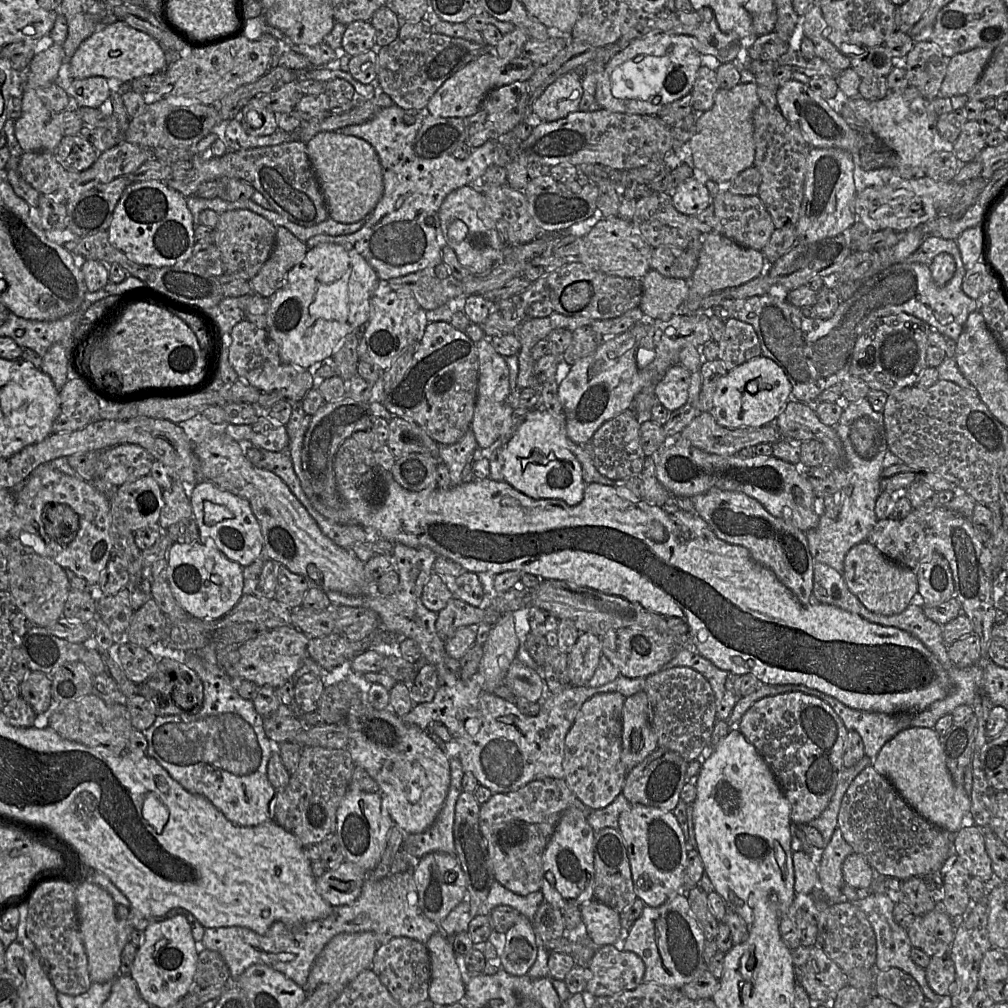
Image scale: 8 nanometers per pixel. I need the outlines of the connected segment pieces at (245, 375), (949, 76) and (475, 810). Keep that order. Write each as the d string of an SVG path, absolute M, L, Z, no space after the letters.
M246 319L238 322L230 332L229 362L238 375L260 392L279 391L290 402L302 401L313 387L313 376L303 367L284 363L276 343L270 338L267 329L257 327Z
M977 47L951 57L938 97L966 95L980 78L994 49Z
M462 791L455 805L453 836L455 855L459 859L465 876L467 895L469 896L471 917L478 915L478 909L485 901L492 883L495 881L492 861L490 859L487 843L481 834L479 826L480 804L474 793Z

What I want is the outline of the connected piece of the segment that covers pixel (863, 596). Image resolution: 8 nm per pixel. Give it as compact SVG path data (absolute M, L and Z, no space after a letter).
M867 541L854 545L844 560L844 580L848 589L869 611L892 616L904 611L917 599L917 577L914 570L886 558Z

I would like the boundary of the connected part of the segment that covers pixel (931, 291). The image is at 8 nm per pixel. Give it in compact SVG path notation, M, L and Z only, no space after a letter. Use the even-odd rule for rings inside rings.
M931 236L924 238L918 249L903 262L862 280L853 295L847 300L841 300L835 313L828 319L807 318L801 308L768 294L745 300L736 313L736 319L753 326L762 356L782 368L792 385L791 399L813 405L824 390L843 380L849 372L857 339L881 317L907 313L923 320L944 337L957 341L968 315L978 310L978 303L962 290L965 274L956 240ZM942 252L954 258L956 270L951 280L939 287L932 279L929 265Z

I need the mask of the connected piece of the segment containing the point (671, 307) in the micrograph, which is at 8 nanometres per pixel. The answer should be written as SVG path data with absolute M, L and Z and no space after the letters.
M651 269L642 282L639 307L646 320L667 320L680 313L689 295L688 280L667 277Z

